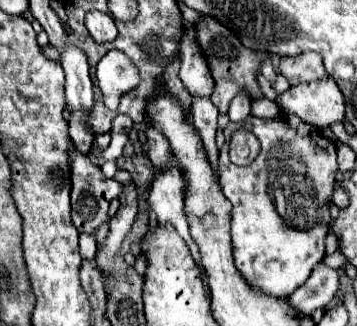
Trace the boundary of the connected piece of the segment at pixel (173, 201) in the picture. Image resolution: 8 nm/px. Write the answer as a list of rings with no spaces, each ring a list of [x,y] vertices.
[[[167,167],[159,171],[157,177],[149,185],[149,207],[157,215],[157,221],[173,223],[177,233],[187,243],[193,259],[199,263],[199,249],[189,235],[189,223],[185,219],[185,195],[183,195],[183,179],[177,167]]]

